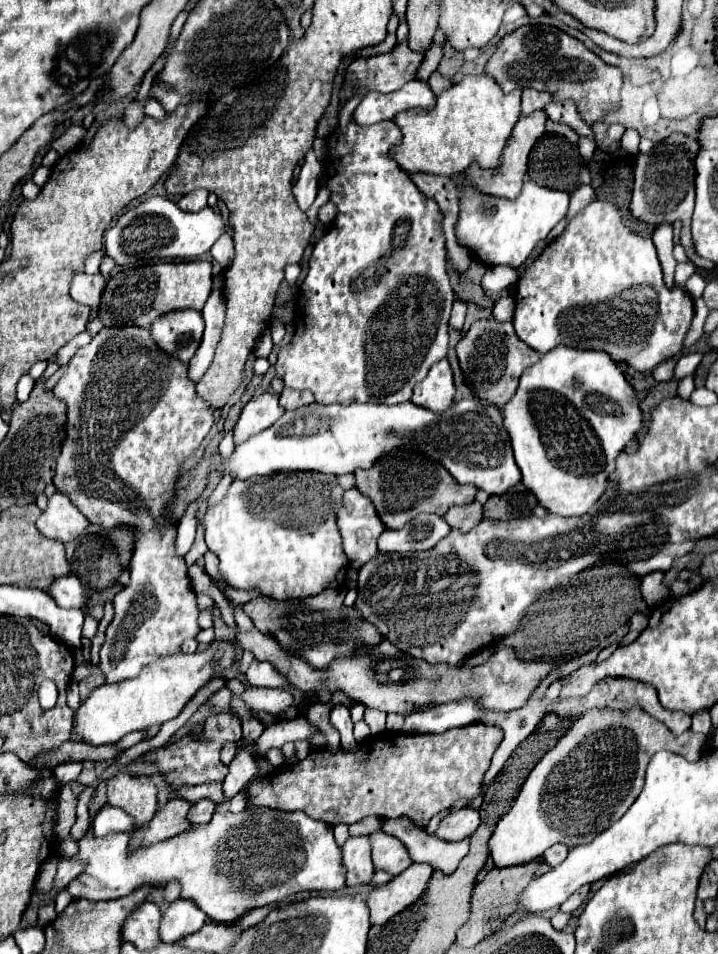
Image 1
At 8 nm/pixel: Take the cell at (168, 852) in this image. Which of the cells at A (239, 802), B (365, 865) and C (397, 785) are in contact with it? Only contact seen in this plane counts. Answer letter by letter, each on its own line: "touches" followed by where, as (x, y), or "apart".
A: touches (235, 812)
B: touches (343, 866)
C: touches (306, 815)

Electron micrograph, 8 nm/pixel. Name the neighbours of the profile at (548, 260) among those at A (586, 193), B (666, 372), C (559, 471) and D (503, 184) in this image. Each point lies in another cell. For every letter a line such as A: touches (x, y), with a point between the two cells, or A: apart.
A: touches (581, 209)
B: touches (658, 365)
C: touches (582, 349)
D: apart

